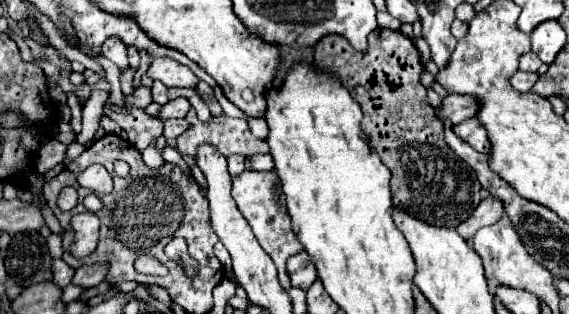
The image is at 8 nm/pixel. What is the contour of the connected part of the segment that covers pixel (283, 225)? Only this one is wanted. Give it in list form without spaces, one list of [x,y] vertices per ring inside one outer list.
[[[245,170],[241,176],[233,178],[233,198],[237,202],[237,208],[241,210],[241,214],[247,218],[249,226],[253,228],[253,234],[257,236],[263,250],[273,258],[273,262],[279,270],[281,284],[289,290],[291,282],[289,282],[289,276],[287,276],[287,270],[285,270],[285,262],[287,262],[287,258],[295,256],[295,252],[303,252],[305,248],[299,244],[293,228],[291,228],[291,218],[287,214],[285,200],[283,200],[283,206],[279,206],[279,208],[277,208],[277,202],[273,200],[271,188],[277,180],[279,178],[277,178],[275,170],[271,170],[271,172],[249,172],[249,170]]]

